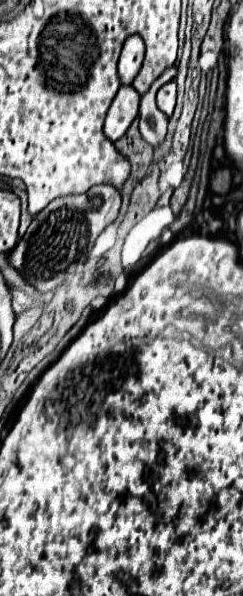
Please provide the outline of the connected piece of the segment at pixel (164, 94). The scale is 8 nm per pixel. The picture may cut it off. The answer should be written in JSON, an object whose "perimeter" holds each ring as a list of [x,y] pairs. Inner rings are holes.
{"perimeter":[[[166,87],[158,89],[156,105],[158,105],[158,109],[160,109],[166,117],[170,117],[172,111],[174,111],[174,105],[176,105],[176,91],[174,91],[174,89],[166,89]]]}

